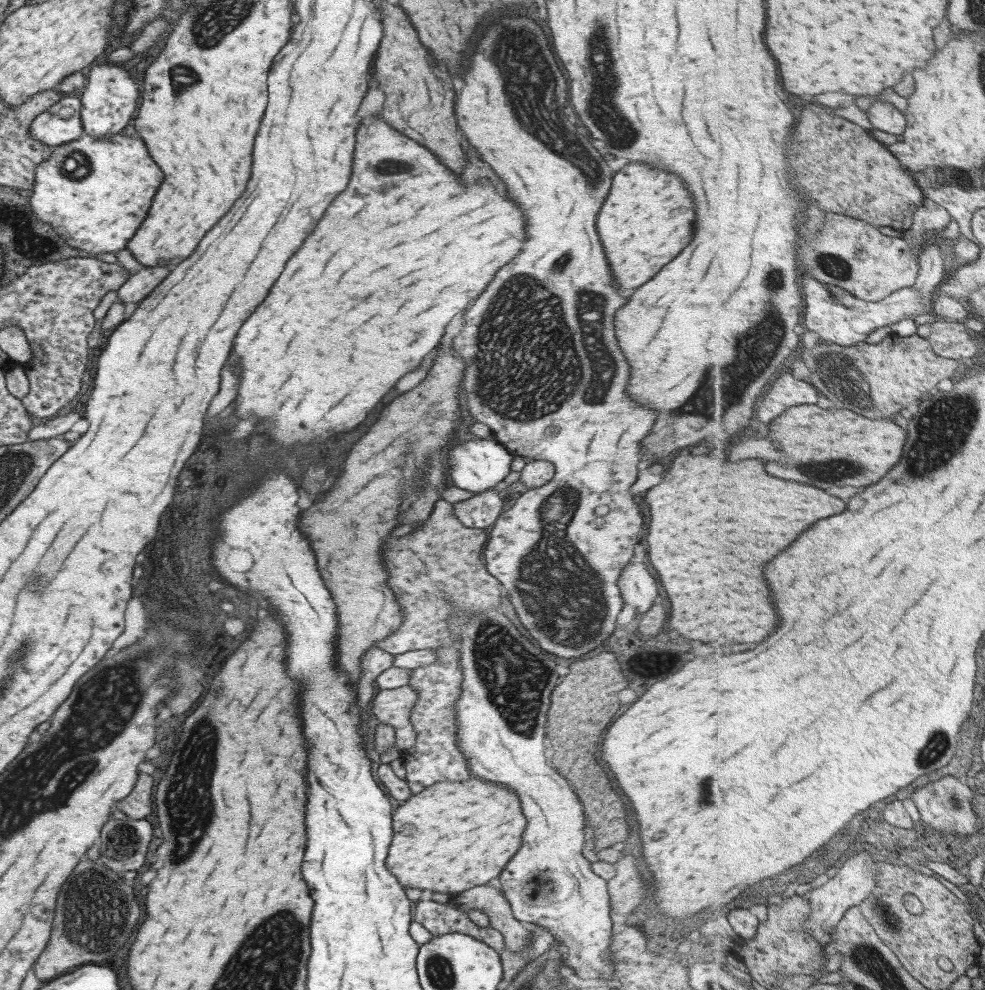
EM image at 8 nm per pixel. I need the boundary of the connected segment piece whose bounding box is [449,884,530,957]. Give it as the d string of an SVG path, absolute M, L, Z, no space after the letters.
M483 884L457 894L452 893L449 898L449 904L464 913L469 909L477 909L486 914L488 926L501 933L504 948L518 957L523 954L520 950L528 943L530 929L528 925L513 918L510 904L500 890Z

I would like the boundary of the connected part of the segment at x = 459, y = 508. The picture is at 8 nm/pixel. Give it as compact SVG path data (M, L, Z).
M496 488L472 493L472 497L452 504L452 514L467 527L483 529L494 521L507 505L501 503Z

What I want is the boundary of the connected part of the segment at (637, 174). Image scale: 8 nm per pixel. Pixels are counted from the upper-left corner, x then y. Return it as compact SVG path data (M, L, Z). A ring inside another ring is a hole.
M627 164L615 172L601 210L596 216L596 233L604 248L612 284L621 290L641 286L691 240L695 216L687 190L675 176L645 164Z

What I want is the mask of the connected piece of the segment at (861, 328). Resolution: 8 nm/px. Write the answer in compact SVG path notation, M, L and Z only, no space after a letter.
M804 274L801 282L806 300L805 326L809 331L818 332L827 344L855 346L865 343L878 328L891 327L910 316L929 313L924 307L922 292L917 287L902 288L883 300L867 301L844 288L825 284L807 274Z

